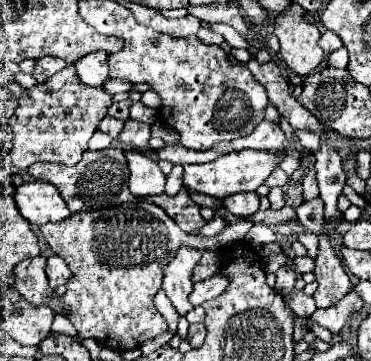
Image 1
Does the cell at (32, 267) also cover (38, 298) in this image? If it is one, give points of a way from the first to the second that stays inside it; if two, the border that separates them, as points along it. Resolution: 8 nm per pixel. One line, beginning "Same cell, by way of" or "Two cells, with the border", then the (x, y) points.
Same cell, by way of (40, 283)

